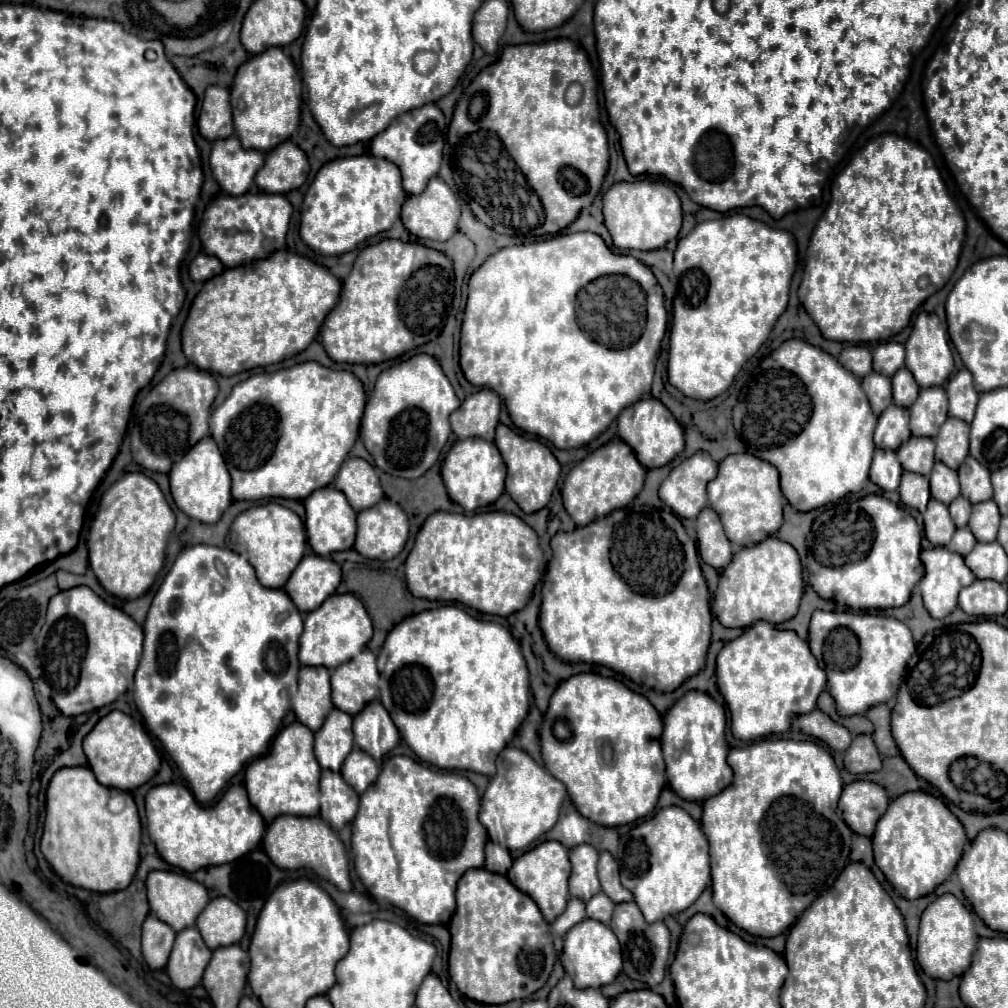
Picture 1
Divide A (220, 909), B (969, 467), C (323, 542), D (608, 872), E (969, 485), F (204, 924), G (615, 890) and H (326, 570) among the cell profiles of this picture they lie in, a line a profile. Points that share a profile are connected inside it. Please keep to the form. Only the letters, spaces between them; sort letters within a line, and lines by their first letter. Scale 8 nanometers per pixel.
A F
B E
C
D G
H

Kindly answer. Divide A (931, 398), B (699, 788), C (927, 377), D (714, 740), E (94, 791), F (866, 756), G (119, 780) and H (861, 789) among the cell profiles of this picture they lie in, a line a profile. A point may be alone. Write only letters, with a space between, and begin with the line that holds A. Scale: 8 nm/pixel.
A
B D
C
E
F
G
H

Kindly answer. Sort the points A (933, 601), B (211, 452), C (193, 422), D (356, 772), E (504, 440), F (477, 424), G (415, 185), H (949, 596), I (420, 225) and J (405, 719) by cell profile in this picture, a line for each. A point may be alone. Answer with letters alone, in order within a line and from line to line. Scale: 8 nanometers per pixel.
A H
B
C
D
E
F
G
I
J

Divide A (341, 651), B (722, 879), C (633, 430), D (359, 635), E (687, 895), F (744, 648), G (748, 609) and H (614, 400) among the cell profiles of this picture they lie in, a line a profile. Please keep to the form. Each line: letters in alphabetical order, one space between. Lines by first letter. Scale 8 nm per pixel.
A D
B
C
E
F
G
H

